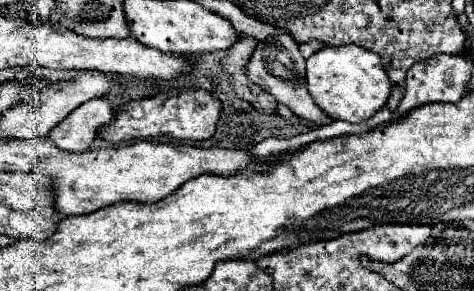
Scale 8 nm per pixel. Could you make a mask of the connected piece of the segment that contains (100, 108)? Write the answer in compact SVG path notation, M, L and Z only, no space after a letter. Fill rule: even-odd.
M107 98L87 100L75 108L63 122L59 122L51 132L51 142L67 152L87 152L103 124L113 120L113 110Z

